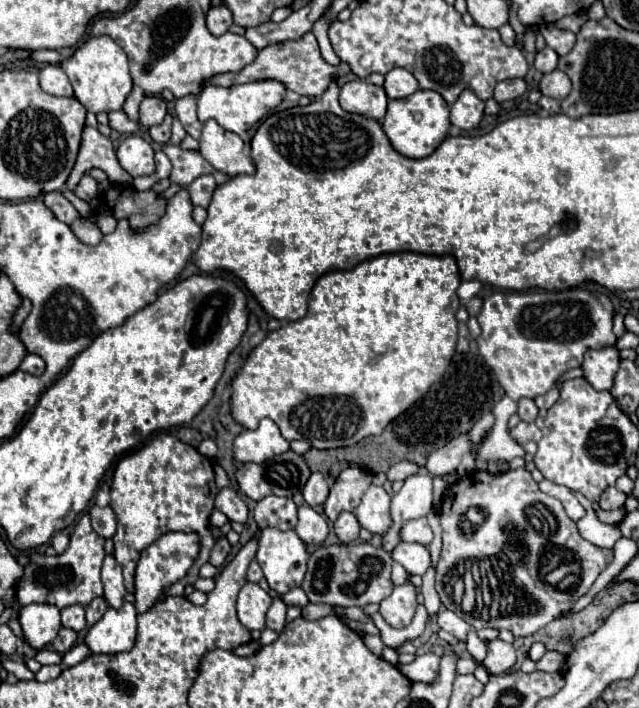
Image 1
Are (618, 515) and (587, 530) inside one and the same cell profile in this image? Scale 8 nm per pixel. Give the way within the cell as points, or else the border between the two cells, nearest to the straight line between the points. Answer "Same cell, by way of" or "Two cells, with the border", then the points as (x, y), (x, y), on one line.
Two cells, with the border (595, 511), (600, 521), (612, 525), (618, 524)

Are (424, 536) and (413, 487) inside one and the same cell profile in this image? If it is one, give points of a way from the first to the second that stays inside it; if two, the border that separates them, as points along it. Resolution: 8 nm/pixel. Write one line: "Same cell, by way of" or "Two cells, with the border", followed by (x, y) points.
Two cells, with the border (402, 541), (401, 528), (409, 520), (427, 517)

